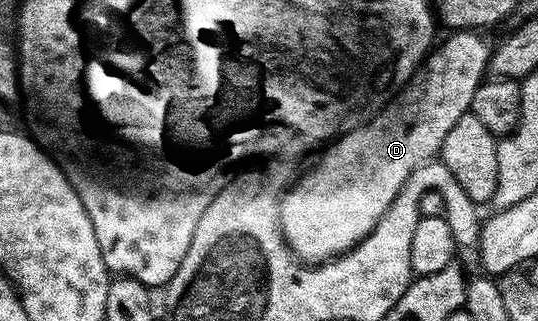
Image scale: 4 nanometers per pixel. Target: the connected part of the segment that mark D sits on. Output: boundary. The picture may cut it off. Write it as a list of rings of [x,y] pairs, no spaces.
[[[455,30],[448,36],[451,37],[426,57],[422,67],[402,85],[401,91],[386,107],[374,113],[366,122],[360,122],[334,137],[324,147],[328,148],[316,158],[315,168],[309,169],[307,173],[304,171],[290,189],[284,192],[283,201],[279,203],[281,230],[292,254],[303,263],[312,266],[326,264],[328,260],[362,243],[393,206],[408,178],[422,164],[432,163],[442,153],[449,130],[457,126],[462,116],[471,112],[473,94],[477,94],[489,72],[493,44],[483,37],[486,35],[475,30]]]

